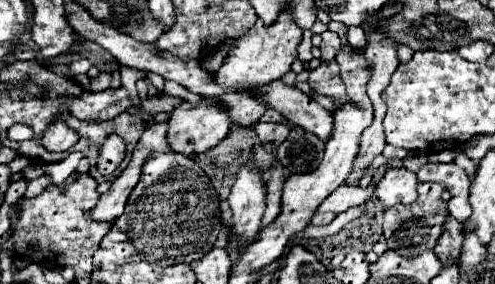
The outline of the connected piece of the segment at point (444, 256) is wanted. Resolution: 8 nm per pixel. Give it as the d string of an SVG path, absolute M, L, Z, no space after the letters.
M447 217L445 223L447 233L441 235L439 243L435 245L435 255L441 259L441 263L447 263L447 259L455 259L459 265L459 251L463 249L463 235L461 235L461 223L457 219Z

